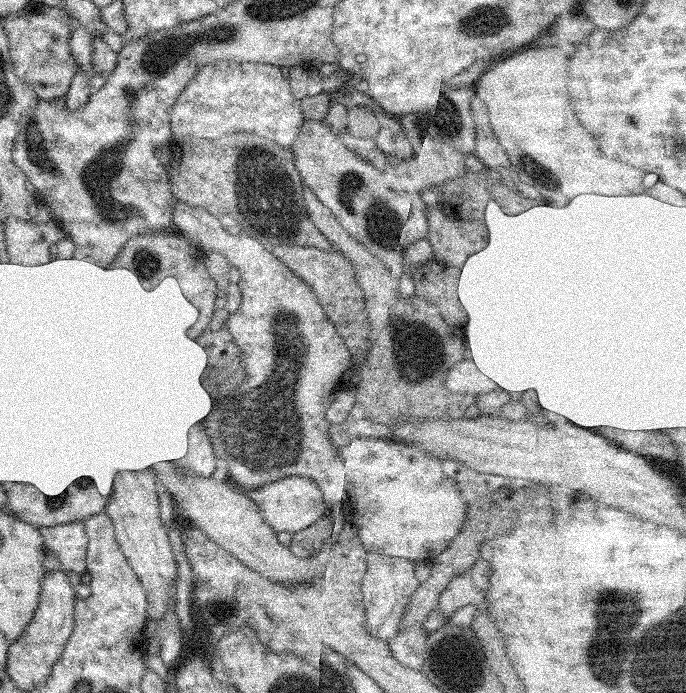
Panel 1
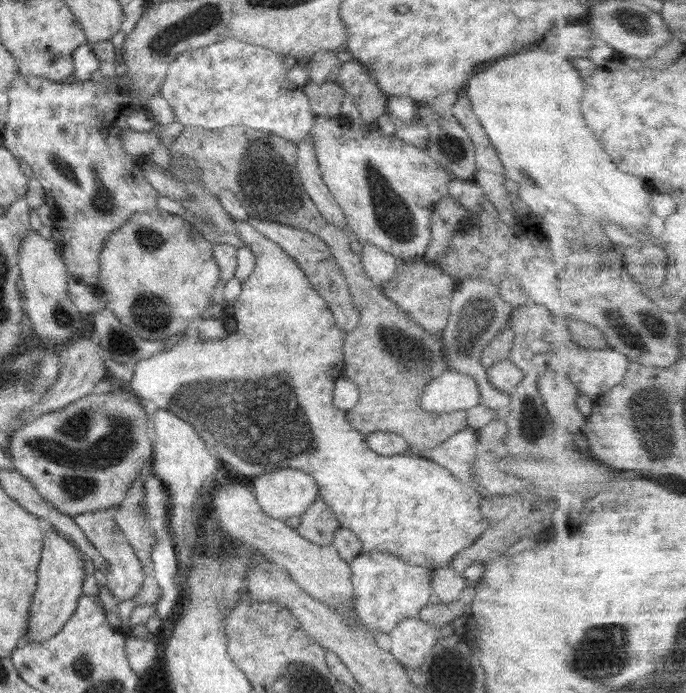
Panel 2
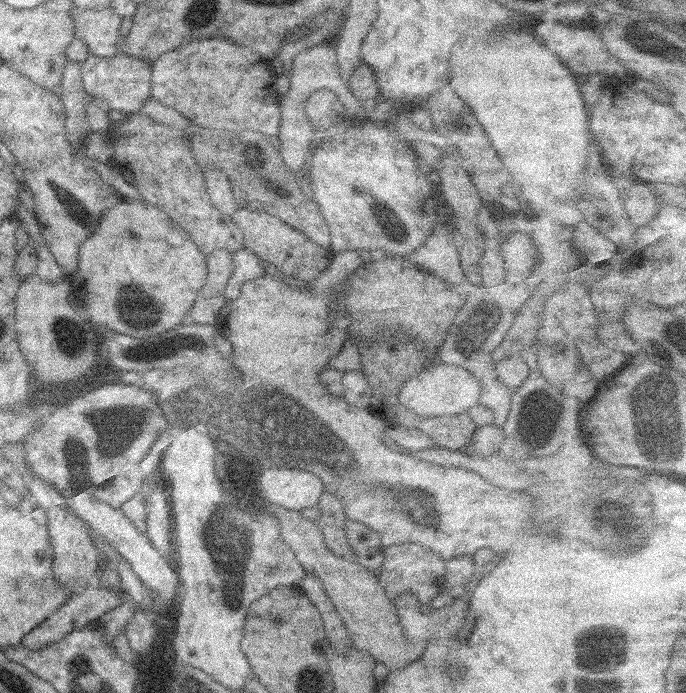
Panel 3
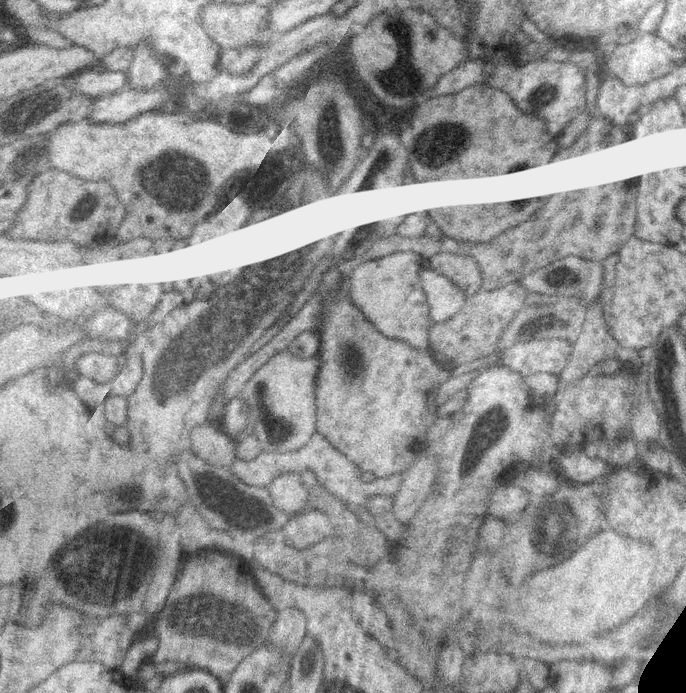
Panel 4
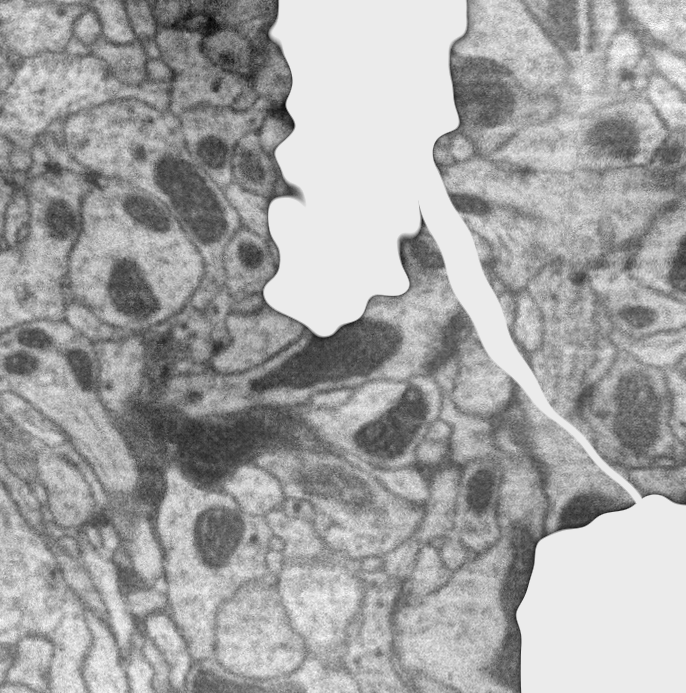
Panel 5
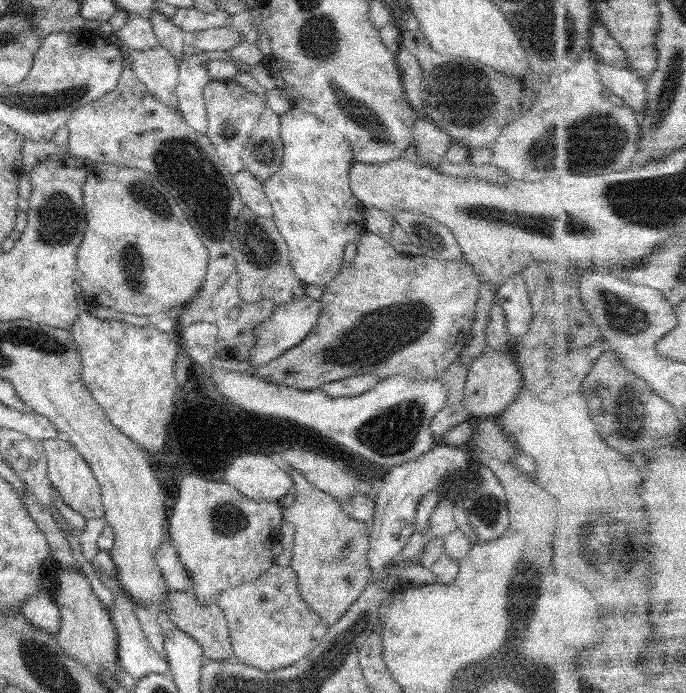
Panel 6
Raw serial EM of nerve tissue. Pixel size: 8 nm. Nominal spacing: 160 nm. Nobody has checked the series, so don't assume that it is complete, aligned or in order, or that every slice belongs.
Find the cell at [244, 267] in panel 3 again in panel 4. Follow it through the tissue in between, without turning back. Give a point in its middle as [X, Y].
[446, 300]

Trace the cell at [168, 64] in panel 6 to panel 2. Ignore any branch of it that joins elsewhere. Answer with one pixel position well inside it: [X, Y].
[101, 17]

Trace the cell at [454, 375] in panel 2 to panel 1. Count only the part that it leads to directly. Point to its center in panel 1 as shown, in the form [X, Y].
[469, 377]

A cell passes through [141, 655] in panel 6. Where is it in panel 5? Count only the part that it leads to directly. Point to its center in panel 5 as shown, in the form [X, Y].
[105, 575]

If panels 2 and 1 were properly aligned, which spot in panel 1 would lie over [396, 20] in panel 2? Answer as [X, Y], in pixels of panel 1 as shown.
[394, 33]

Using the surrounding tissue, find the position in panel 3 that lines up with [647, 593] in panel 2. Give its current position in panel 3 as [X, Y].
[657, 588]

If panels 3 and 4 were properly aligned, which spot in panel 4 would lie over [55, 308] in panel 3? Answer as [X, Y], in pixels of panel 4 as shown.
[452, 68]

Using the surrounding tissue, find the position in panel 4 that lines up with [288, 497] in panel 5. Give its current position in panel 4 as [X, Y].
[222, 282]

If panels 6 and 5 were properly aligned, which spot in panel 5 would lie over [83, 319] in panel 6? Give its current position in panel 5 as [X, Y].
[76, 323]

